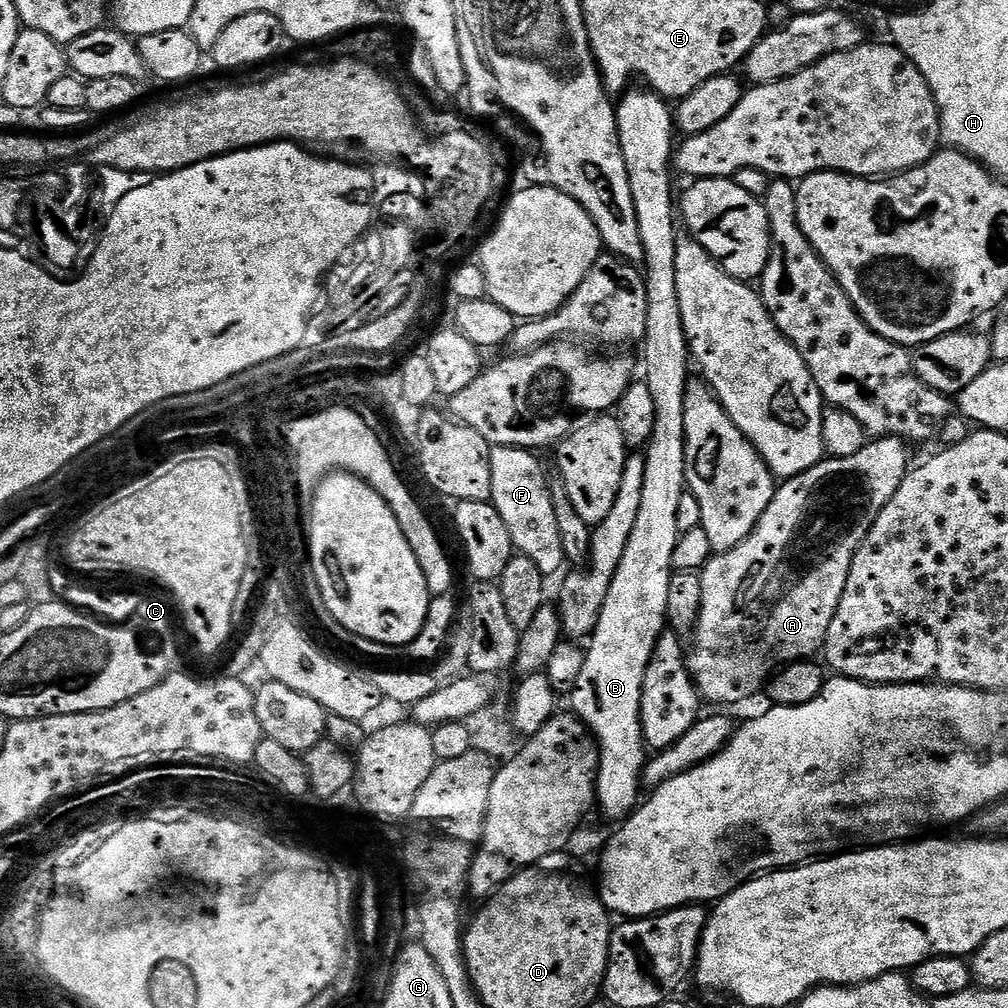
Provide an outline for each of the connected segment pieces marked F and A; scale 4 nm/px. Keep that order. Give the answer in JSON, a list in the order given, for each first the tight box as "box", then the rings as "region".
[{"box":[490,448,565,578],"region":[[[492,448],[490,454],[490,486],[492,505],[502,514],[506,530],[510,530],[513,549],[519,555],[530,558],[545,578],[565,567],[562,538],[558,538],[558,521],[554,519],[554,502],[549,481],[544,481],[544,468],[535,451],[526,448]]]},{"box":[686,436,910,704],"region":[[[895,436],[876,438],[850,458],[825,458],[810,470],[803,472],[801,476],[785,479],[777,487],[770,506],[766,506],[758,526],[754,526],[752,533],[738,546],[734,546],[734,550],[713,555],[712,559],[704,565],[700,572],[702,610],[694,633],[696,649],[690,654],[687,653],[686,659],[688,671],[692,673],[692,678],[696,682],[696,690],[707,703],[709,700],[712,704],[740,704],[743,700],[750,699],[760,687],[761,691],[781,666],[807,661],[809,658],[815,657],[812,656],[815,652],[817,655],[823,649],[824,639],[830,630],[830,622],[834,622],[834,614],[838,610],[838,602],[842,598],[842,590],[846,590],[846,578],[850,578],[850,566],[854,562],[854,554],[858,554],[870,526],[874,526],[878,514],[882,514],[886,502],[890,502],[890,498],[894,498],[898,486],[902,486],[905,476],[910,471],[908,452],[904,448],[907,448],[905,441],[897,440]]]}]

